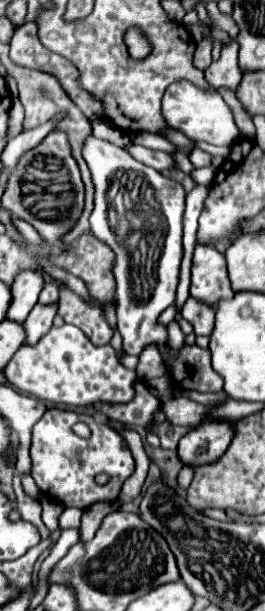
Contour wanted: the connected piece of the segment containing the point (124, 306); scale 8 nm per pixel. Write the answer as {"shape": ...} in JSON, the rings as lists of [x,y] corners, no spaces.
{"shape":[[[86,136],[82,144],[82,156],[90,168],[94,182],[94,210],[90,216],[90,230],[96,238],[108,244],[116,254],[116,294],[118,294],[118,332],[124,340],[124,352],[138,356],[144,346],[158,342],[162,356],[166,358],[164,342],[166,328],[156,324],[162,310],[174,304],[178,272],[182,260],[182,216],[184,216],[184,188],[172,178],[162,176],[158,170],[138,162],[126,150],[114,146],[108,140]]]}

